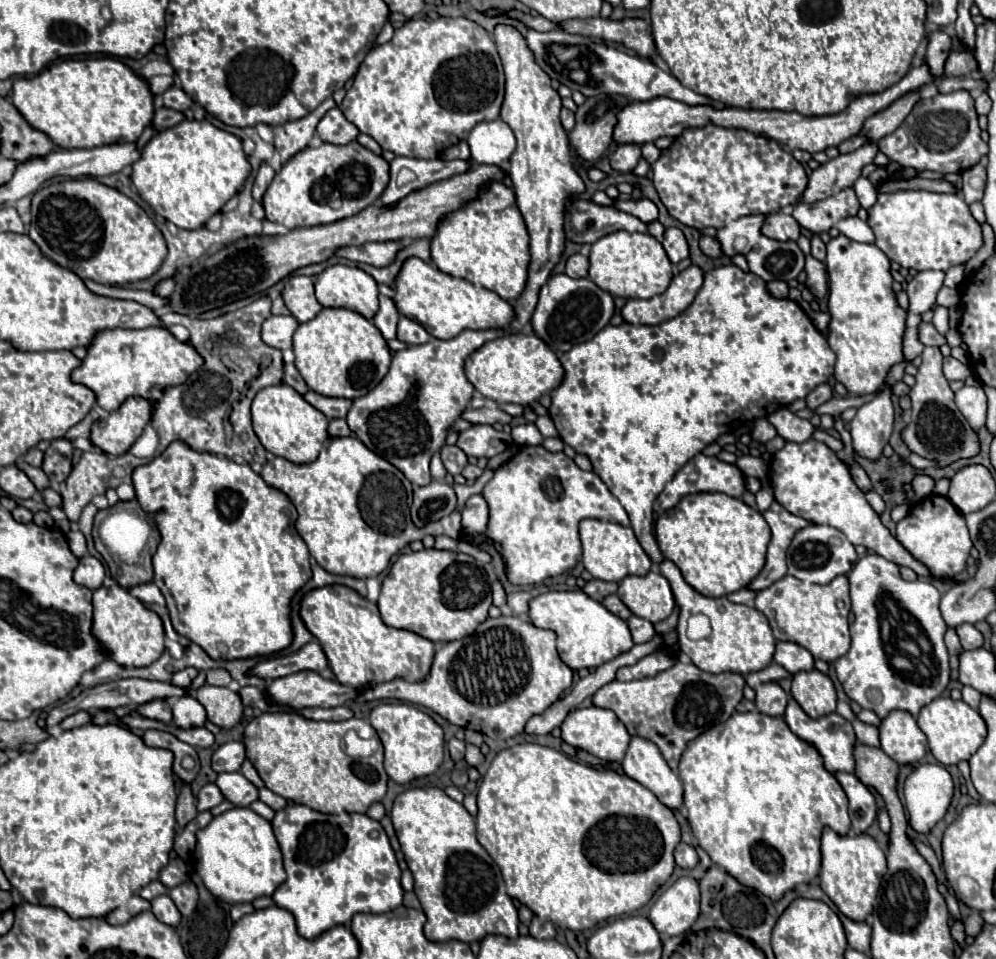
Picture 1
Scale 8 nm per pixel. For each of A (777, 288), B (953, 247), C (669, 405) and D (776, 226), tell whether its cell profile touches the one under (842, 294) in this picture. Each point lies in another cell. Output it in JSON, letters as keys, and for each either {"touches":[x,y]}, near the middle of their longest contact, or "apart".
{"A":"apart","B":{"touches":[882,251]},"C":{"touches":[835,356]},"D":"apart"}

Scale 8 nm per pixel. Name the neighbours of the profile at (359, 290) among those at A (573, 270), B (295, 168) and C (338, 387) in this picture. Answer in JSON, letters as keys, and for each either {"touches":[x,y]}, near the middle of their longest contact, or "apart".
{"A":"apart","B":"apart","C":{"touches":[349,309]}}

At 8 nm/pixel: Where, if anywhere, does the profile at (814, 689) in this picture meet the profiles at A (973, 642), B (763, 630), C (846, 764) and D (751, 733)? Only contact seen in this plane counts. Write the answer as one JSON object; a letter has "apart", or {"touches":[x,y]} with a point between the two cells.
{"A":"apart","B":"apart","C":{"touches":[806,712]},"D":"apart"}

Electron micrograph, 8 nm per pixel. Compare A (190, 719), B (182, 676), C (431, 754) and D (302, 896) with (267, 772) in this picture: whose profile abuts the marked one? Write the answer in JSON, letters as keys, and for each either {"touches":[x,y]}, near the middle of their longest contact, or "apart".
{"A":"apart","B":"apart","C":{"touches":[383,763]},"D":{"touches":[324,812]}}

